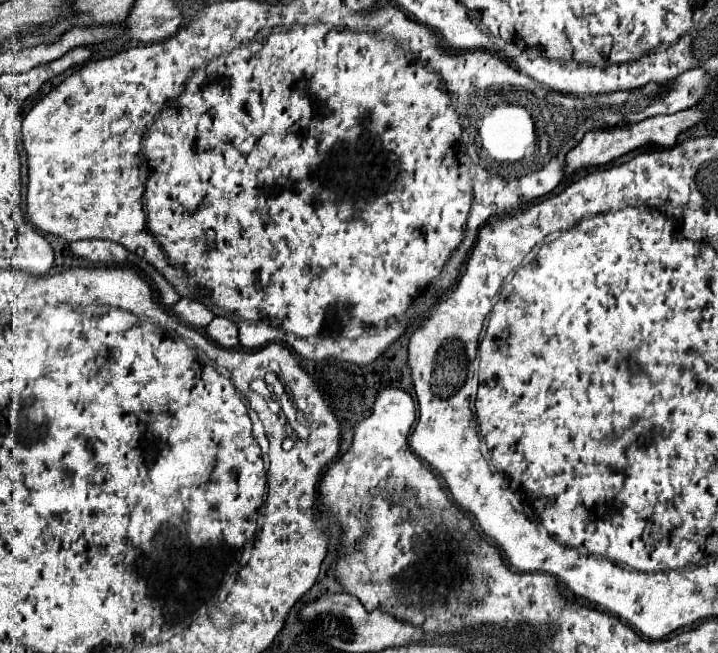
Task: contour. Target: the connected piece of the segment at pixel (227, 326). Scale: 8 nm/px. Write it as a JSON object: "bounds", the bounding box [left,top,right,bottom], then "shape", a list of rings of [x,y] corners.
{"bounds":[205,317,239,349],"shape":[[[215,317],[209,327],[205,329],[207,335],[221,347],[227,347],[227,349],[235,349],[239,347],[239,333],[237,333],[237,325],[225,317]]]}

